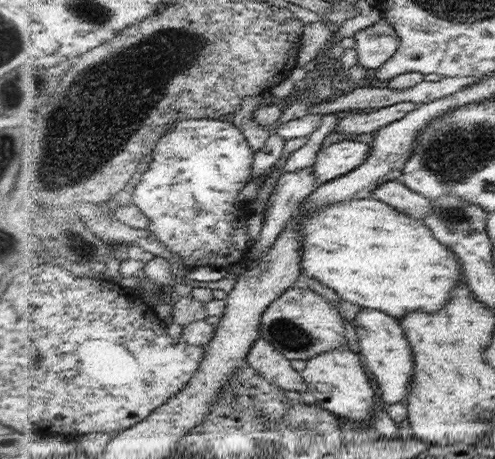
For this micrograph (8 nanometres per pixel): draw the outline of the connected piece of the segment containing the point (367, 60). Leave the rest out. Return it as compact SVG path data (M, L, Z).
M384 16L375 25L356 33L355 38L360 64L375 70L392 61L403 41L396 27Z

